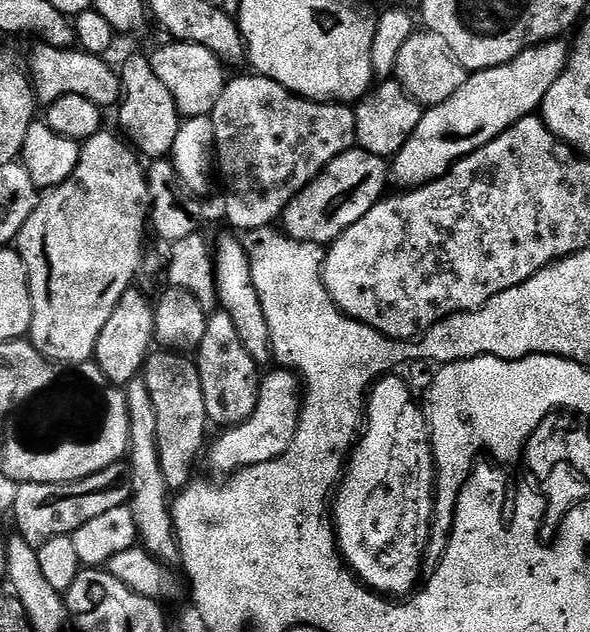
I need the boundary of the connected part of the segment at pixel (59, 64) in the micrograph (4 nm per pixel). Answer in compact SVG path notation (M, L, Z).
M38 43L38 48L27 58L27 71L31 77L31 88L36 99L42 105L48 106L63 94L79 94L83 98L91 98L102 110L109 110L109 107L120 105L123 89L118 69L108 63L108 59L100 56L93 56L90 52L78 50L76 47L57 49L47 43Z

